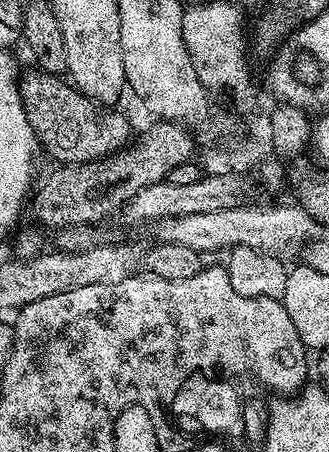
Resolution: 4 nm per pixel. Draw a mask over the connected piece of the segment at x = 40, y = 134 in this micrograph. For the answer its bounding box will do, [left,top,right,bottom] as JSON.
[19,69,130,165]

